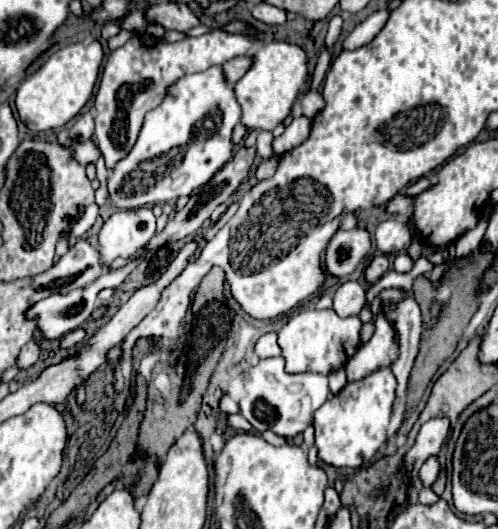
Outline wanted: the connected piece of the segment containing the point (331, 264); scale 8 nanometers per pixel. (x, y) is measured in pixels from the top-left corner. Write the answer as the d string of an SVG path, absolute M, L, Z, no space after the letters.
M363 226L351 230L337 230L327 244L323 264L325 274L335 278L347 278L363 262L371 250L369 232Z

